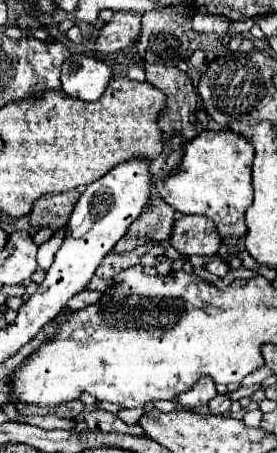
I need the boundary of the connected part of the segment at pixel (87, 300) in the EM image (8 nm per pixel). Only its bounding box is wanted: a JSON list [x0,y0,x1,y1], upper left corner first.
[66,289,102,309]

